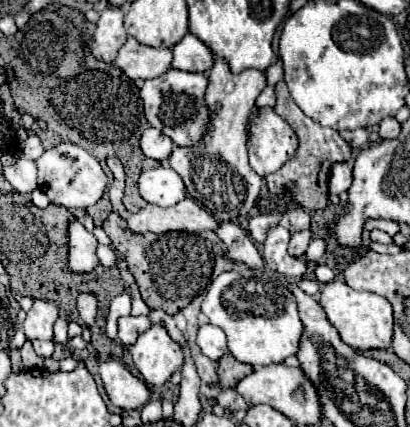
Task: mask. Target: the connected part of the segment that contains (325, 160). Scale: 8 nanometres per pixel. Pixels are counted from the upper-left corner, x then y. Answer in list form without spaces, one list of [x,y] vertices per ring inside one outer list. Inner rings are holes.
[[[281,81],[275,85],[275,95],[277,95],[277,103],[275,103],[275,111],[279,117],[283,117],[297,133],[299,137],[299,149],[297,149],[297,155],[295,159],[287,161],[277,173],[273,175],[267,175],[265,181],[267,181],[267,187],[269,187],[269,193],[271,197],[275,199],[267,199],[267,201],[261,201],[263,207],[267,209],[273,209],[275,203],[279,201],[279,193],[283,187],[293,185],[293,197],[295,201],[307,209],[307,211],[317,211],[317,209],[325,209],[327,207],[327,195],[329,195],[329,189],[327,189],[327,179],[329,179],[329,167],[337,161],[349,161],[353,157],[353,149],[349,147],[349,143],[345,143],[345,139],[341,139],[339,131],[337,129],[331,129],[331,127],[321,127],[317,121],[309,119],[299,107],[297,103],[293,103],[293,97],[289,95],[289,89],[287,89],[287,83]]]

